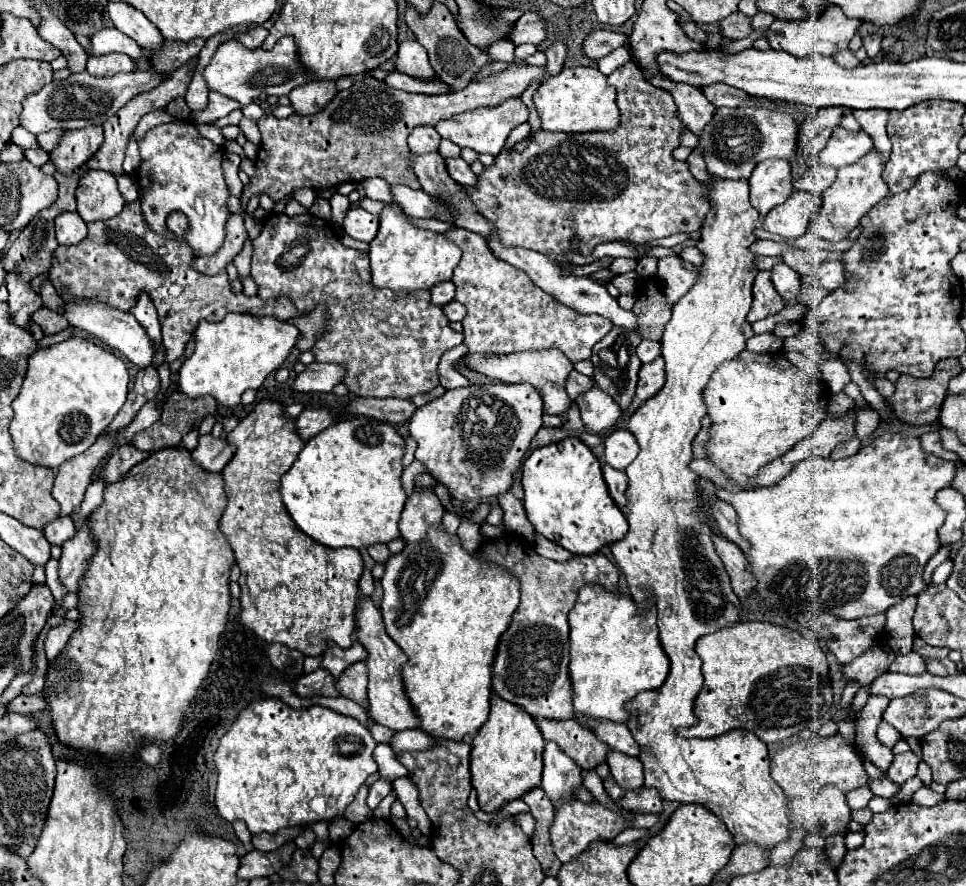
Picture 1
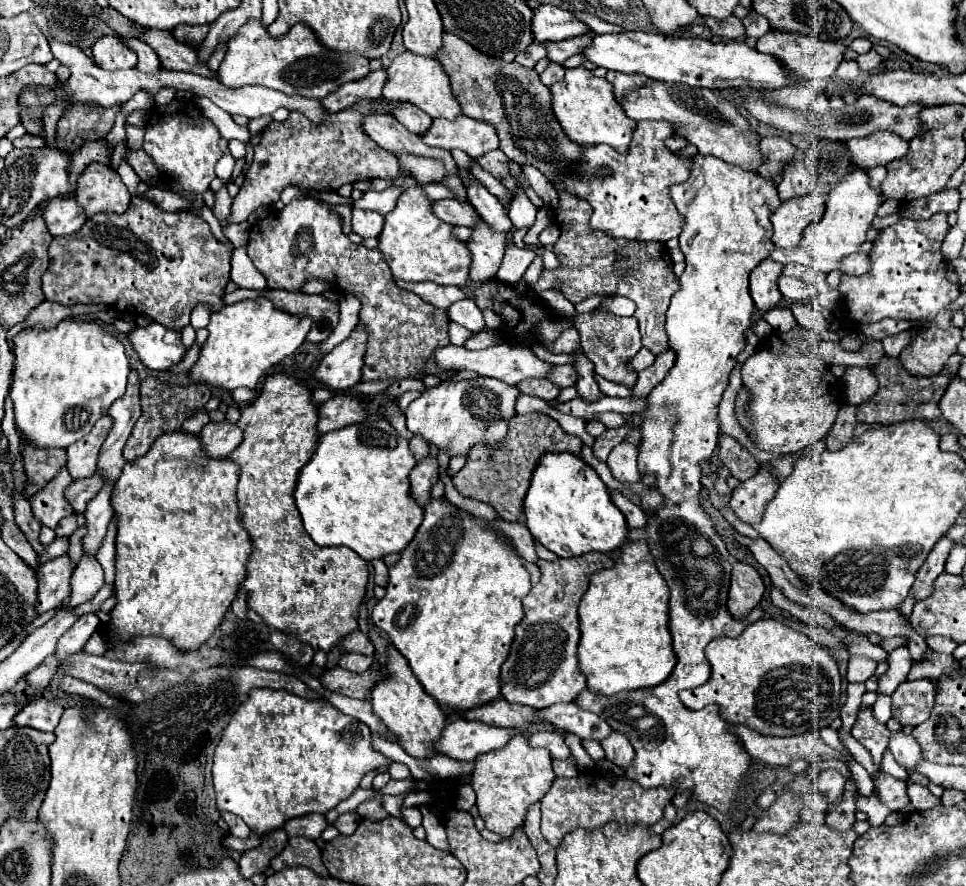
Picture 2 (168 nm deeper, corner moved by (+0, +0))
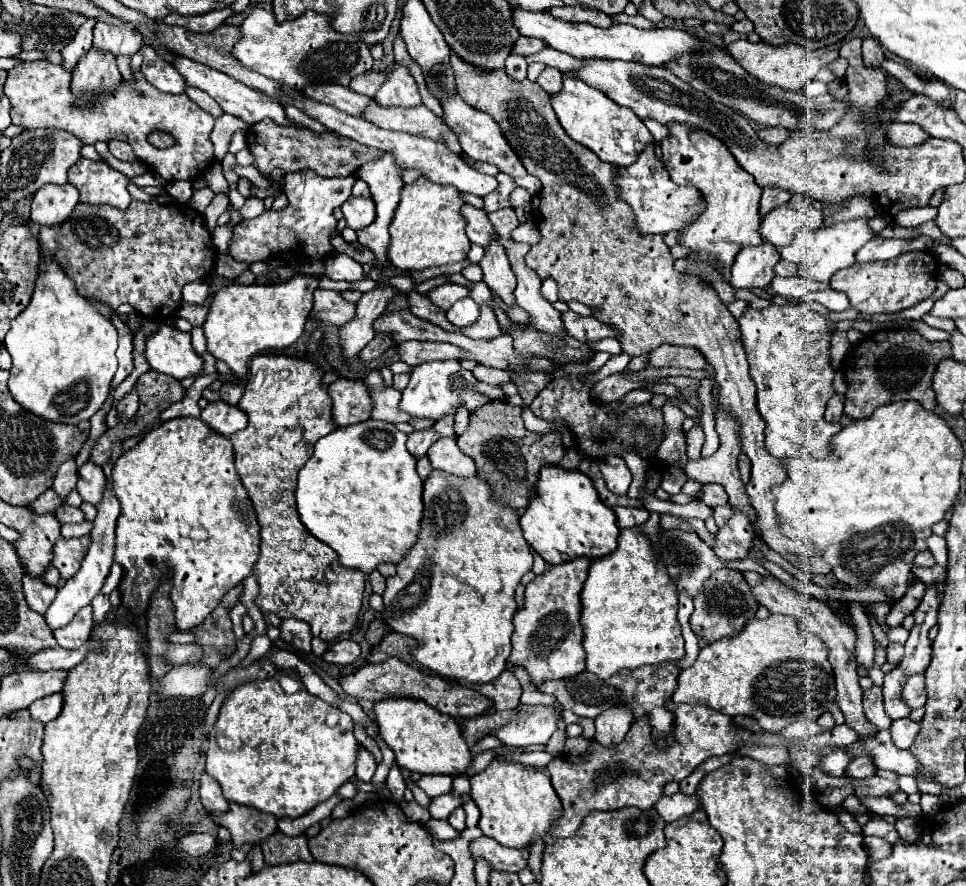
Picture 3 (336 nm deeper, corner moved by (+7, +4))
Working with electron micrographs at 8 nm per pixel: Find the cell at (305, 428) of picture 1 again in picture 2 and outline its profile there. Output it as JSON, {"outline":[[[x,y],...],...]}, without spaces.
{"outline":[[[334,394],[328,402],[320,404],[320,420],[318,430],[322,434],[338,430],[340,426],[358,424],[366,418],[362,400],[346,394]]]}

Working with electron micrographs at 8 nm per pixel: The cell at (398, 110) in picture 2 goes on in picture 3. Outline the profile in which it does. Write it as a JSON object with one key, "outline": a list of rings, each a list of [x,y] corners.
{"outline":[[[393,62],[391,66],[387,66],[387,72],[389,72],[389,76],[387,76],[385,84],[375,94],[377,104],[381,104],[385,108],[393,108],[393,106],[415,108],[415,106],[423,104],[417,84],[405,66]]]}

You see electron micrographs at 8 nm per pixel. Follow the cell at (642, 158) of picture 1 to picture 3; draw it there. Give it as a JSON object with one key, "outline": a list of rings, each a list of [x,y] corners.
{"outline":[[[647,144],[631,166],[615,166],[615,170],[617,172],[613,176],[613,182],[619,188],[619,200],[629,204],[635,228],[641,234],[667,234],[671,230],[681,230],[705,206],[701,194],[697,194],[695,188],[679,186],[673,180],[669,180],[665,166],[655,156],[653,144]]]}

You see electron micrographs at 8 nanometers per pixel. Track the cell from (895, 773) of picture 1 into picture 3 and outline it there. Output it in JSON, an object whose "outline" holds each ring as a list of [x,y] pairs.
{"outline":[[[901,718],[891,724],[891,740],[897,748],[911,748],[917,732],[919,732],[919,724],[909,722],[907,718]]]}

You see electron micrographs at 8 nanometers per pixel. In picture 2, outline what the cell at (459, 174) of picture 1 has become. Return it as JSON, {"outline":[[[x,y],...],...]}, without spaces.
{"outline":[[[478,182],[468,186],[468,202],[476,208],[480,218],[484,218],[486,224],[492,224],[492,228],[496,228],[498,232],[508,232],[512,228],[512,222],[506,216],[504,206]]]}

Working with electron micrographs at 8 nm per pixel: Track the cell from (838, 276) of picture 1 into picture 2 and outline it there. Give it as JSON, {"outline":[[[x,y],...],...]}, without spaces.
{"outline":[[[856,252],[848,258],[844,258],[842,264],[840,264],[840,272],[842,274],[852,274],[852,276],[860,276],[862,272],[868,272],[868,268],[870,268],[868,252]]]}

